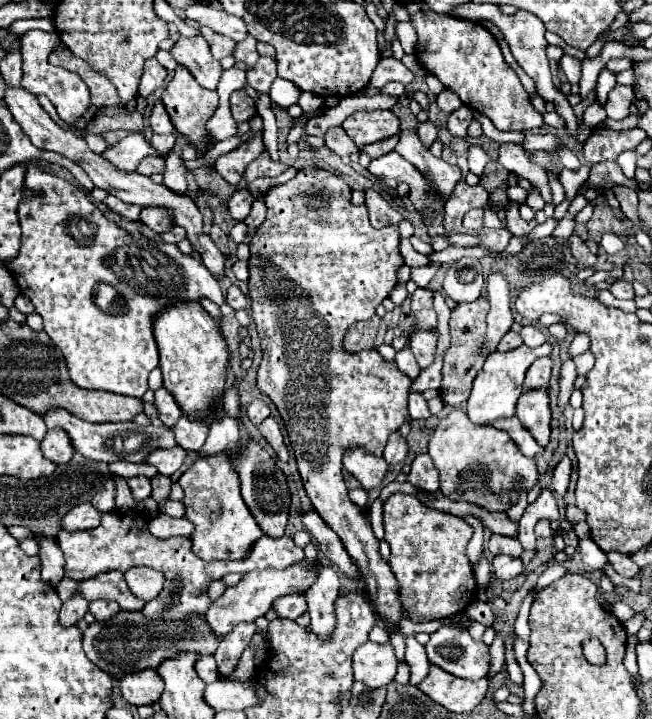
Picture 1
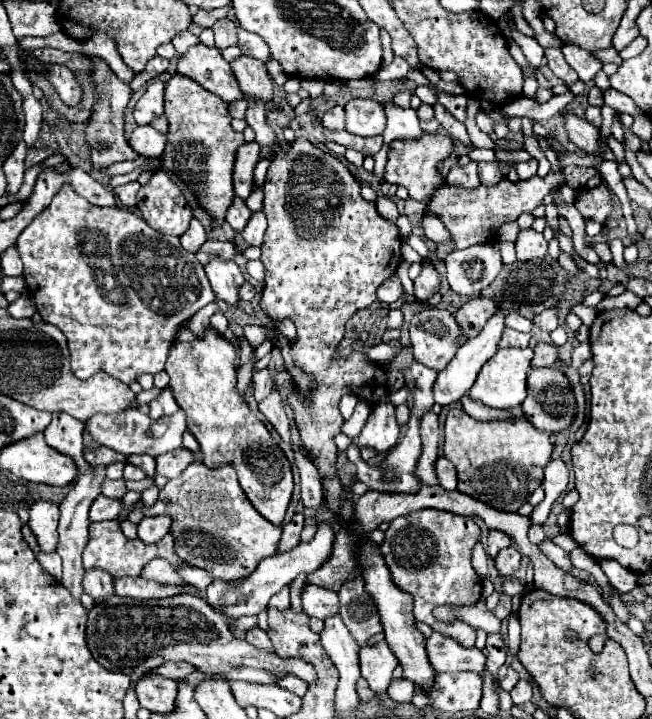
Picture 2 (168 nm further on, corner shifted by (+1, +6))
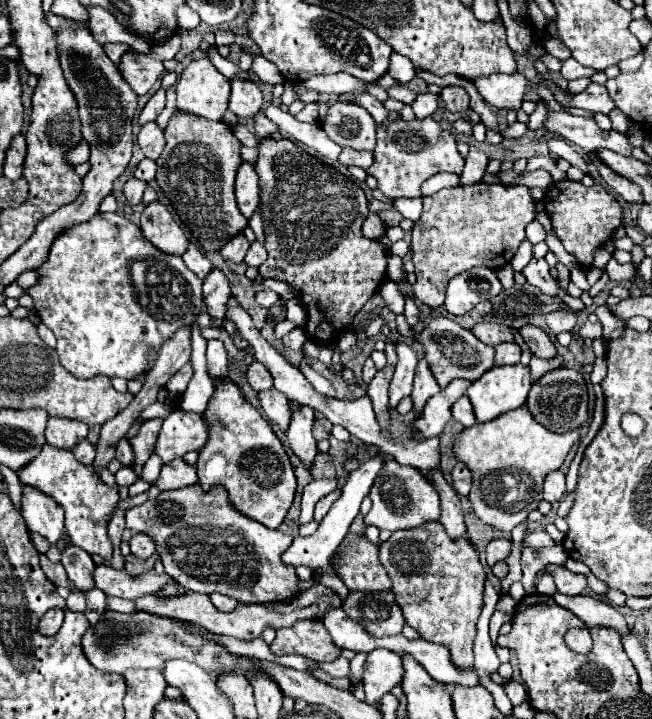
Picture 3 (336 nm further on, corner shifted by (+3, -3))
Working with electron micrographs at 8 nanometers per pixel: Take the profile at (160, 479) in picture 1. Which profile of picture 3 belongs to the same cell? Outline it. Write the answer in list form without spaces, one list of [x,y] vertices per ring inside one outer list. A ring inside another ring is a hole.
[[[122,439],[120,443],[116,443],[116,457],[122,461],[122,465],[132,463],[132,447],[130,447],[128,439]]]

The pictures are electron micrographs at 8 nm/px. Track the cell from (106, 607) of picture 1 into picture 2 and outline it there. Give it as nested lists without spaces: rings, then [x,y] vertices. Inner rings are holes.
[[[86,570],[84,580],[82,580],[84,592],[92,596],[96,602],[102,602],[102,598],[114,596],[114,580],[108,572],[104,570]]]

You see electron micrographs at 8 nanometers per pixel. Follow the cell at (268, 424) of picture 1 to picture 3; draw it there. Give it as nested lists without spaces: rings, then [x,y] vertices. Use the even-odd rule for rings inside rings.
[[[274,387],[268,391],[260,391],[258,393],[260,403],[262,403],[262,413],[268,421],[276,423],[282,431],[288,429],[290,423],[290,401],[286,395],[280,395],[280,391],[276,391]]]

